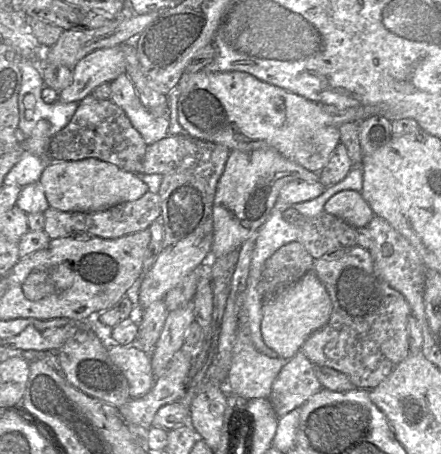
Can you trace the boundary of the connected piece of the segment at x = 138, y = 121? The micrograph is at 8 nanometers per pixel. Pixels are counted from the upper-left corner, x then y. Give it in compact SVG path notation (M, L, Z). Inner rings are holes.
M143 105L139 108L123 107L122 109L147 145L151 145L168 135L169 116L155 117Z

